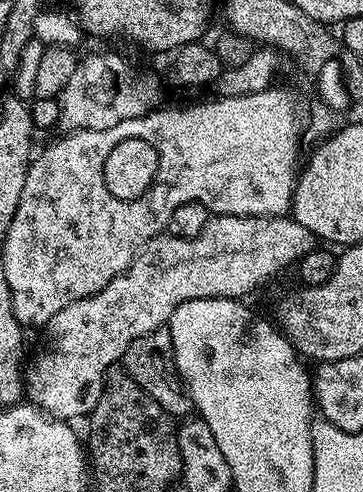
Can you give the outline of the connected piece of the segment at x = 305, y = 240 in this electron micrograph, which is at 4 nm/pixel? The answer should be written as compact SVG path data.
M234 215L209 216L206 227L193 237L173 237L161 235L150 239L137 253L124 273L119 273L102 291L70 307L62 307L54 319L50 319L46 332L52 342L48 350L37 359L36 365L29 364L24 374L26 397L38 409L43 409L49 417L71 422L72 417L87 418L102 395L104 379L110 370L123 358L126 347L135 337L153 333L167 326L182 303L190 299L210 299L211 297L247 298L247 293L264 285L275 273L283 271L287 265L295 266L300 258L312 252L314 236L310 230L294 221L291 216L283 217L235 217Z

